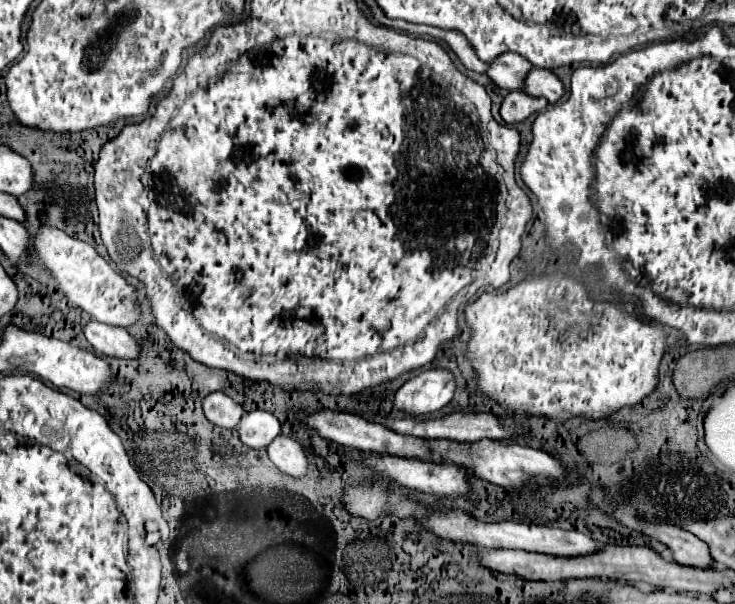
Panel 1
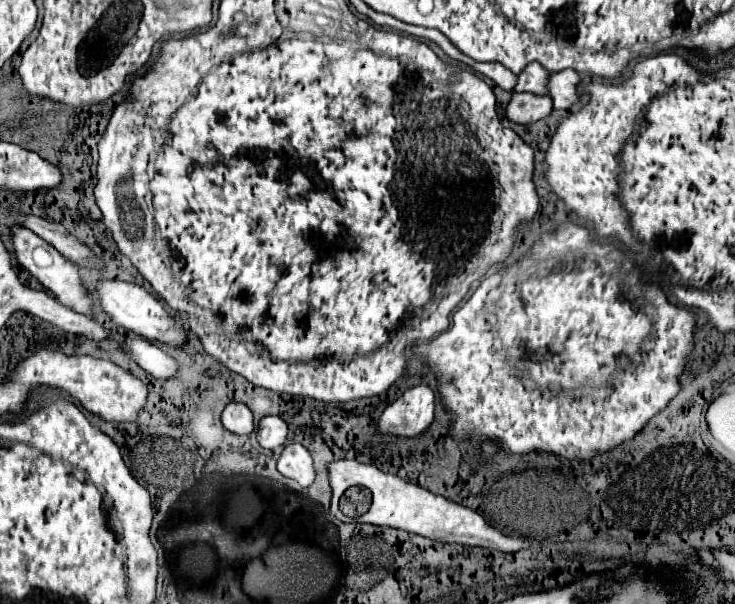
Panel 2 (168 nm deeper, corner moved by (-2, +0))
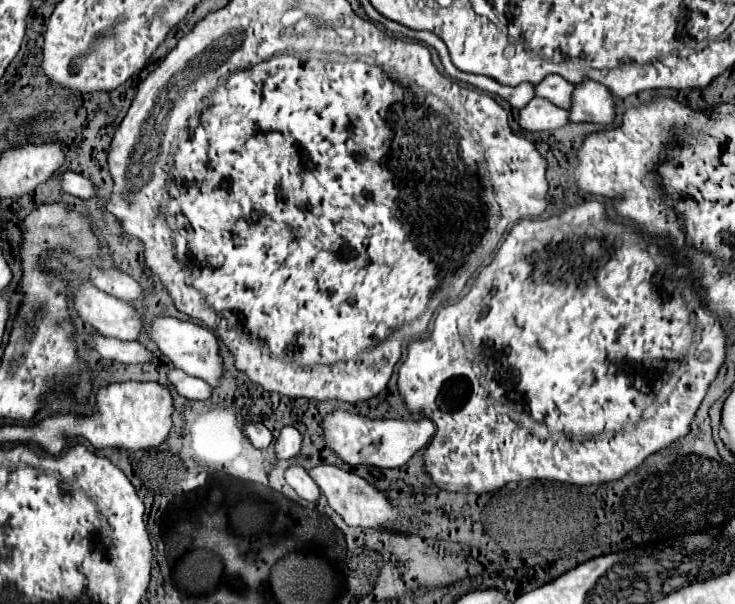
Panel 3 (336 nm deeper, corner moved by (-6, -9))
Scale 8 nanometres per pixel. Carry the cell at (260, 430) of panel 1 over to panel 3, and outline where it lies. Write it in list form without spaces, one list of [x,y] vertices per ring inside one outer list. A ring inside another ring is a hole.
[[[285,426],[281,428],[277,440],[275,440],[275,452],[277,452],[277,458],[293,458],[299,454],[301,450],[301,434],[293,428],[293,426]]]

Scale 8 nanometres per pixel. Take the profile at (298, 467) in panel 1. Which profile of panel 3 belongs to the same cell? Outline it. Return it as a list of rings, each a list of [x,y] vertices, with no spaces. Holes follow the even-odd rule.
[[[291,466],[287,472],[285,472],[285,480],[287,484],[307,502],[317,502],[319,496],[321,496],[321,490],[317,488],[317,484],[311,480],[311,476],[307,474],[305,468],[301,466]]]

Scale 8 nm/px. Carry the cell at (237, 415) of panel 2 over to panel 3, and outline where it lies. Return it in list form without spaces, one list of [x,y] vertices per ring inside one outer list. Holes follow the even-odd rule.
[[[245,424],[243,432],[251,440],[251,444],[259,450],[265,450],[273,442],[273,434],[263,424]]]

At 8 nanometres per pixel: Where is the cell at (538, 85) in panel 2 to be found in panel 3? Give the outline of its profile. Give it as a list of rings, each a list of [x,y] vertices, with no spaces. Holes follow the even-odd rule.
[[[551,74],[541,84],[537,84],[535,88],[537,88],[537,96],[551,100],[559,108],[565,108],[565,110],[571,108],[571,96],[573,96],[575,86],[571,82],[567,82],[565,78]]]

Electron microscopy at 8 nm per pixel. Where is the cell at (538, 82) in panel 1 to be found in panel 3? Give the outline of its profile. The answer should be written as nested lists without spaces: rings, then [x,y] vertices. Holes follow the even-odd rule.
[[[585,80],[575,86],[573,106],[569,110],[571,122],[595,122],[595,124],[611,124],[615,120],[615,100],[607,86]]]

